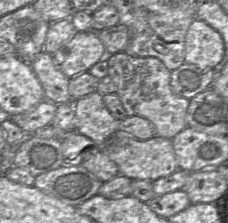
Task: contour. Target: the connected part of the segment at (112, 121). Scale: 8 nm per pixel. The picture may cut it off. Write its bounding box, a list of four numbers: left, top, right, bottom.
[73,93,118,145]

